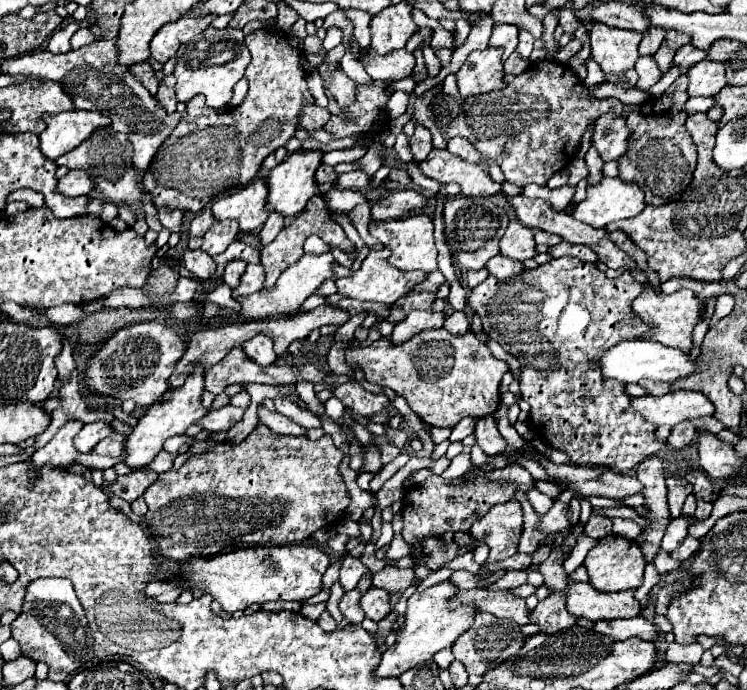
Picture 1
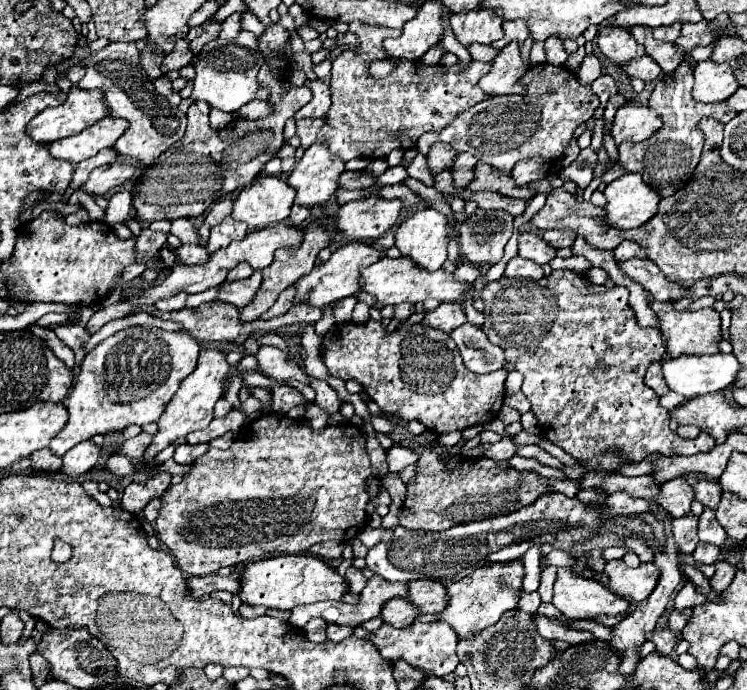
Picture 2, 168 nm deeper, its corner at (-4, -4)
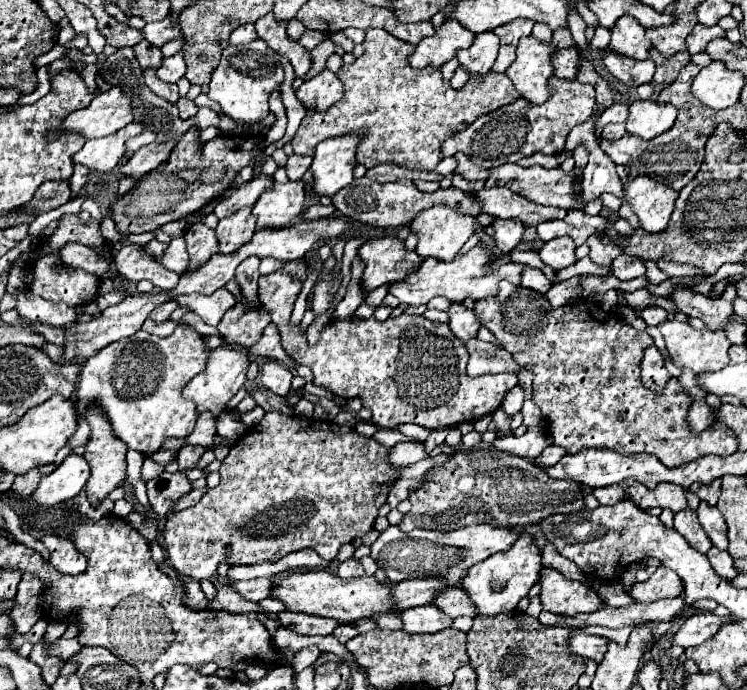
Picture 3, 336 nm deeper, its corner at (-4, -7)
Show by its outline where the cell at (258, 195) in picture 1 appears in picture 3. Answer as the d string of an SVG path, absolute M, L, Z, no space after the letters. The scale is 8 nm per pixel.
M287 182L273 184L267 192L259 196L253 206L253 216L257 218L257 230L289 226L303 210L305 204L305 184Z

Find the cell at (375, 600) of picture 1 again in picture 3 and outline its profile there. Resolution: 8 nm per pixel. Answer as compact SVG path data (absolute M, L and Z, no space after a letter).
M433 604L407 608L399 616L403 620L403 630L409 634L423 634L423 632L431 634L451 626L451 618L441 614L441 610L435 610Z

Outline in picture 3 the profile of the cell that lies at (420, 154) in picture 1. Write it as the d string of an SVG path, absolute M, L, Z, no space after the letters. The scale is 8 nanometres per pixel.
M455 154L455 158L457 158L455 174L459 174L461 178L465 180L485 180L487 178L487 170L473 164L465 154Z

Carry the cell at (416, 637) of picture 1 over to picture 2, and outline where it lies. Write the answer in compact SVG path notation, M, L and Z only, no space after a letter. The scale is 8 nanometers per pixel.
M515 559L511 563L491 563L491 565L475 569L465 579L447 587L449 605L441 613L441 621L449 623L457 631L459 637L473 635L473 633L497 623L497 619L505 611L511 611L517 607L523 577L525 577L525 569L523 569L521 559Z

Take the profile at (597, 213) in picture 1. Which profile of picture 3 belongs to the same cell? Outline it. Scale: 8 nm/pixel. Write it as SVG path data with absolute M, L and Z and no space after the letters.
M637 176L623 186L623 200L631 206L645 232L665 230L677 192L647 176Z

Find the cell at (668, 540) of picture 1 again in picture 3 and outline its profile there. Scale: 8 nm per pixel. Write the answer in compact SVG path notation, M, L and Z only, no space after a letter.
M689 508L687 510L681 510L675 514L675 528L683 534L683 538L701 554L705 554L709 548L711 548L711 540L705 536L699 520L697 520L697 514L691 512Z

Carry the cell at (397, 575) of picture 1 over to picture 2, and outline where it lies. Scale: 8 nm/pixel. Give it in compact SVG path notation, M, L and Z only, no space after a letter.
M417 579L409 583L409 601L419 607L423 613L441 613L445 609L445 585L439 581L429 581L429 579Z

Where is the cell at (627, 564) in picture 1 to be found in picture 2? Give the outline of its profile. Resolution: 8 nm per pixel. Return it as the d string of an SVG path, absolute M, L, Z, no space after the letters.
M609 561L605 567L605 575L609 575L611 591L633 601L643 601L653 593L653 587L659 579L659 569L647 563L637 569L631 569L623 561Z

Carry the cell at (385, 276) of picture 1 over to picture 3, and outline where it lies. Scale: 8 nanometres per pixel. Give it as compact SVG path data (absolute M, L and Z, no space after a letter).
M475 246L467 254L457 254L451 262L437 262L435 258L425 258L423 264L417 270L409 272L403 280L391 282L389 284L389 294L393 294L401 304L421 306L421 304L427 304L435 296L445 296L451 302L463 302L467 298L481 300L485 296L493 296L493 294L497 294L497 284L505 278L509 282L513 282L515 286L521 284L523 264L509 262L509 264L503 264L501 268L497 268L493 272L485 272L483 264L487 264L491 260L493 260L493 252L489 252L483 246Z

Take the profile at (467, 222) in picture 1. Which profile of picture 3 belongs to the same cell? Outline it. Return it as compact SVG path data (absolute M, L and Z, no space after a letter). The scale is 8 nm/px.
M495 218L493 224L491 224L491 228L495 230L493 238L497 242L497 248L503 254L507 254L509 250L513 250L519 244L523 232L525 232L525 228L521 226L521 222L517 222L517 220L501 220L501 218Z

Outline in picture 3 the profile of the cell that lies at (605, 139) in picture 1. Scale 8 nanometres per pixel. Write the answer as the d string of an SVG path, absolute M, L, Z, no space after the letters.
M637 100L629 106L629 118L625 122L627 132L641 140L653 140L655 136L671 130L677 118L675 106L661 106L653 100Z

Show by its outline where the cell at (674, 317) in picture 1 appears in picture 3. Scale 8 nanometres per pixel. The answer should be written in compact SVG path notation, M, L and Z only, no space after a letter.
M665 320L659 324L659 330L665 338L665 344L667 344L667 350L673 358L673 364L677 368L689 368L693 370L695 374L701 372L701 370L721 370L721 366L725 366L729 362L729 356L727 356L727 350L731 346L731 342L727 340L725 332L719 328L719 330L695 330L689 322L679 322L679 320Z

